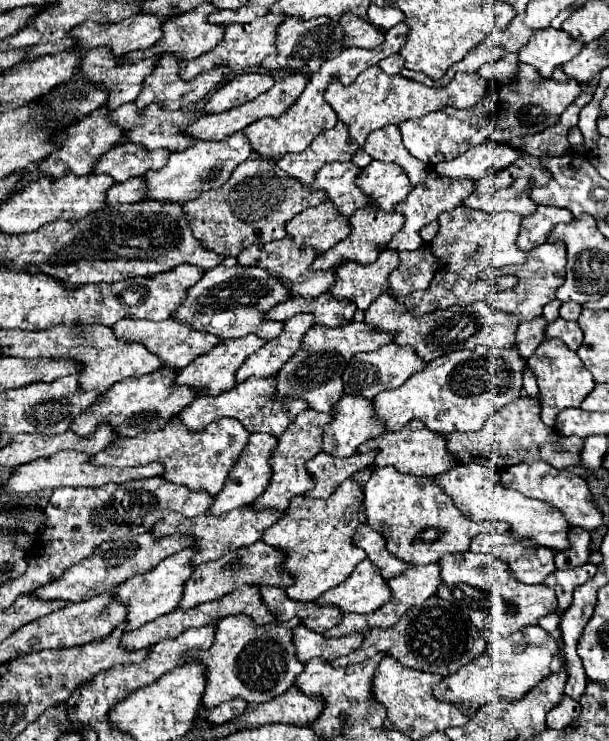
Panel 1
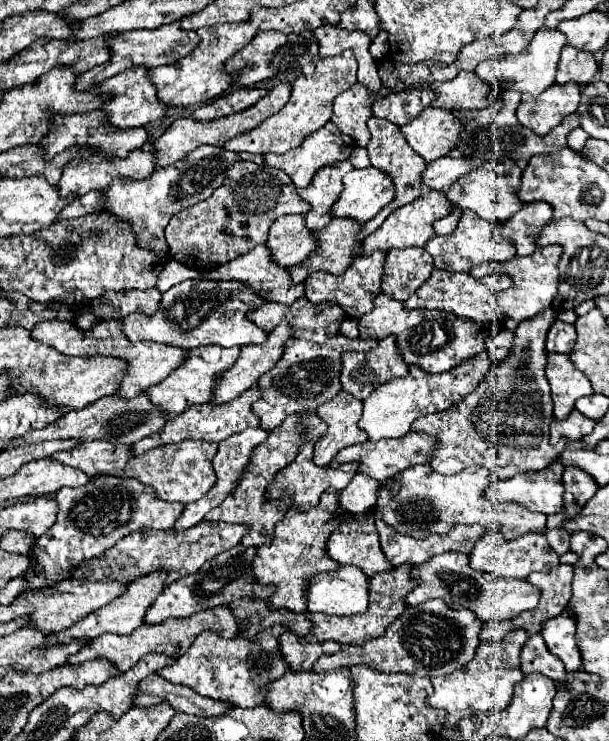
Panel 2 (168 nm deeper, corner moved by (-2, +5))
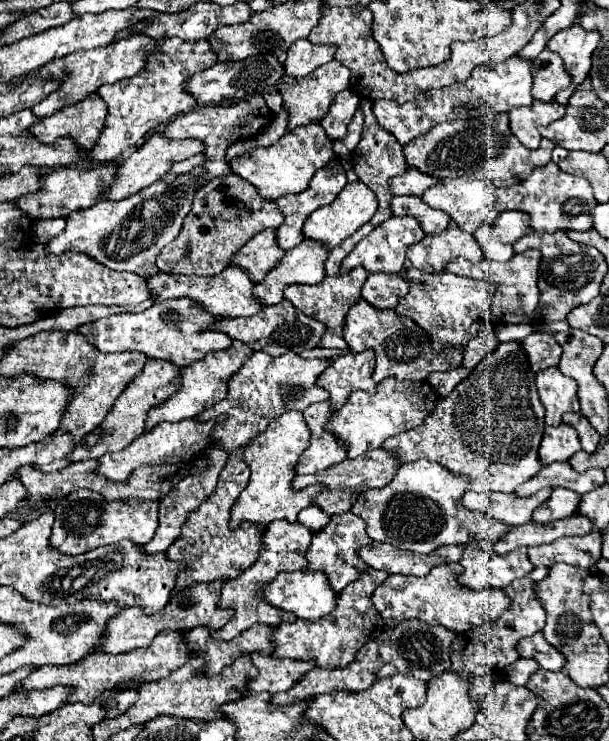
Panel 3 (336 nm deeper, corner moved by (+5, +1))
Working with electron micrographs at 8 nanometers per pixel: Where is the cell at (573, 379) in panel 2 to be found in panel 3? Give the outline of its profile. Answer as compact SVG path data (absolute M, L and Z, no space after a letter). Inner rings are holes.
M546 368L536 374L536 386L540 400L546 408L546 424L556 426L562 422L564 412L578 412L578 388L576 382L564 376L558 368Z

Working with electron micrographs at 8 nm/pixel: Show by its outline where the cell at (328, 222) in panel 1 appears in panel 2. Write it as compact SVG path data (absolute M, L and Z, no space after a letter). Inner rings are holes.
M299 214L277 218L269 228L269 238L265 244L275 264L281 264L283 268L303 262L317 246L313 232L307 232L305 216Z

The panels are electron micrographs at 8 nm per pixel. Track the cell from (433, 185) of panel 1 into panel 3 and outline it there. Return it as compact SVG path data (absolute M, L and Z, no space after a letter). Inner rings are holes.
M392 216L384 224L376 226L366 238L362 238L356 248L342 260L342 274L356 268L364 266L368 272L398 272L404 266L406 260L406 248L414 242L424 240L424 230L420 222L414 216Z

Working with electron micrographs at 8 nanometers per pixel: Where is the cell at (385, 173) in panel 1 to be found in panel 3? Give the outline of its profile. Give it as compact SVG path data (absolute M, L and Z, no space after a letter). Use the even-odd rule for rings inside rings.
M360 180L346 184L346 188L336 196L336 200L328 206L318 208L316 212L312 212L304 224L304 236L306 238L314 238L314 240L322 240L326 246L334 248L338 246L344 238L352 236L362 224L366 224L378 210L378 202L374 192L362 184Z

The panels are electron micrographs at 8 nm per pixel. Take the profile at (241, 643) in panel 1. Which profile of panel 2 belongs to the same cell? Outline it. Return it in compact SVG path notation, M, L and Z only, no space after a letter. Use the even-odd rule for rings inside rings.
M271 626L251 640L243 640L239 636L225 640L215 632L203 632L197 636L195 644L191 644L185 656L181 656L173 666L165 666L155 674L169 682L189 686L205 698L229 702L235 708L255 708L265 700L265 686L289 670L277 642L283 632L283 626Z

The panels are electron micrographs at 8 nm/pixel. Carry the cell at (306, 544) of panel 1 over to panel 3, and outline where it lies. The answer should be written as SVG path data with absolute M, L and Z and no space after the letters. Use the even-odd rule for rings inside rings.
M276 520L272 524L268 524L266 534L264 534L264 550L260 552L256 564L252 564L250 568L246 568L236 580L226 580L222 586L222 596L220 596L220 606L222 608L234 608L234 618L220 628L218 632L214 632L214 638L220 640L230 640L234 636L238 636L242 630L250 628L256 622L262 624L270 624L270 626L278 626L282 622L292 622L296 620L296 616L292 616L292 612L284 612L272 604L268 604L262 596L260 590L274 580L274 576L278 576L278 572L292 572L292 570L302 570L304 566L308 566L306 560L306 552L310 548L310 540L312 540L314 532L310 528L306 528L302 522L286 522L286 520Z

